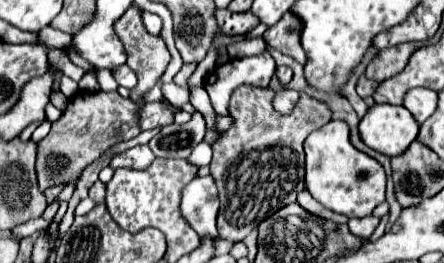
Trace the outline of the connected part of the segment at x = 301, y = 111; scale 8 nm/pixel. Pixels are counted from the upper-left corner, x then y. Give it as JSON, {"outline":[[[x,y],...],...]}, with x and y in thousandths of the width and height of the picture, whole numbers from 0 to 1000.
{"outline":[[[541,327],[541,335],[532,335],[532,342],[527,342],[527,357],[523,357],[523,380],[518,380],[518,411],[514,411],[514,433],[518,433],[518,449],[523,449],[527,464],[523,464],[523,479],[518,479],[509,502],[500,502],[500,510],[495,510],[495,525],[477,548],[482,593],[477,593],[477,616],[473,616],[473,662],[477,662],[477,669],[482,669],[482,684],[486,684],[491,745],[495,745],[491,875],[495,875],[495,897],[500,897],[500,905],[514,905],[514,913],[523,913],[523,920],[550,913],[550,905],[554,905],[554,897],[559,897],[572,867],[581,867],[581,852],[586,852],[590,837],[599,837],[608,814],[617,814],[617,806],[626,806],[631,791],[640,791],[640,783],[649,783],[649,776],[667,768],[671,715],[685,715],[685,570],[680,570],[680,540],[689,532],[689,517],[698,510],[698,494],[712,494],[712,487],[730,479],[730,471],[734,471],[734,464],[743,464],[743,449],[748,449],[748,418],[739,411],[739,395],[730,395],[730,388],[721,388],[721,380],[712,380],[712,373],[703,373],[703,365],[694,365],[689,350],[676,350],[676,380],[671,380],[667,411],[662,411],[649,441],[635,441],[635,433],[626,433],[626,426],[617,418],[617,403],[613,399],[617,365],[619,350],[608,331],[568,335],[568,327]]]}

